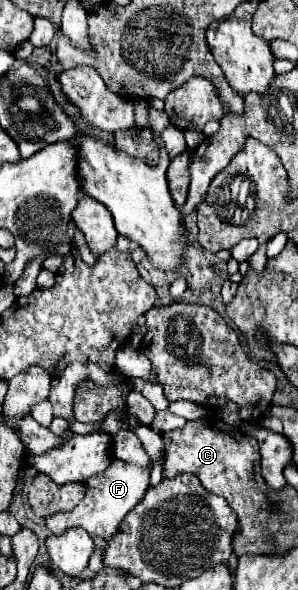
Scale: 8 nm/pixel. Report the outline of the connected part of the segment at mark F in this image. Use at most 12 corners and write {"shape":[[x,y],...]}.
{"shape":[[112,461],[86,481],[82,503],[54,513],[54,535],[116,533],[150,485],[146,467]]}

